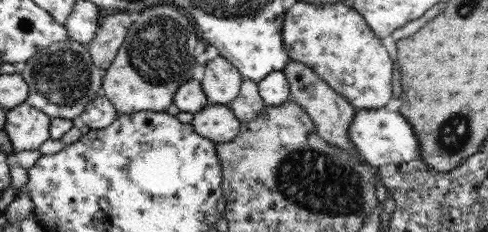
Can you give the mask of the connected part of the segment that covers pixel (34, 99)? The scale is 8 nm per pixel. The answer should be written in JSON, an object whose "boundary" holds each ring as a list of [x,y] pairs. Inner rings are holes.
{"boundary":[[[78,42],[55,43],[44,49],[19,68],[20,74],[30,86],[30,95],[25,102],[42,109],[53,118],[76,120],[86,105],[101,94],[104,69],[94,66],[87,46]]]}

